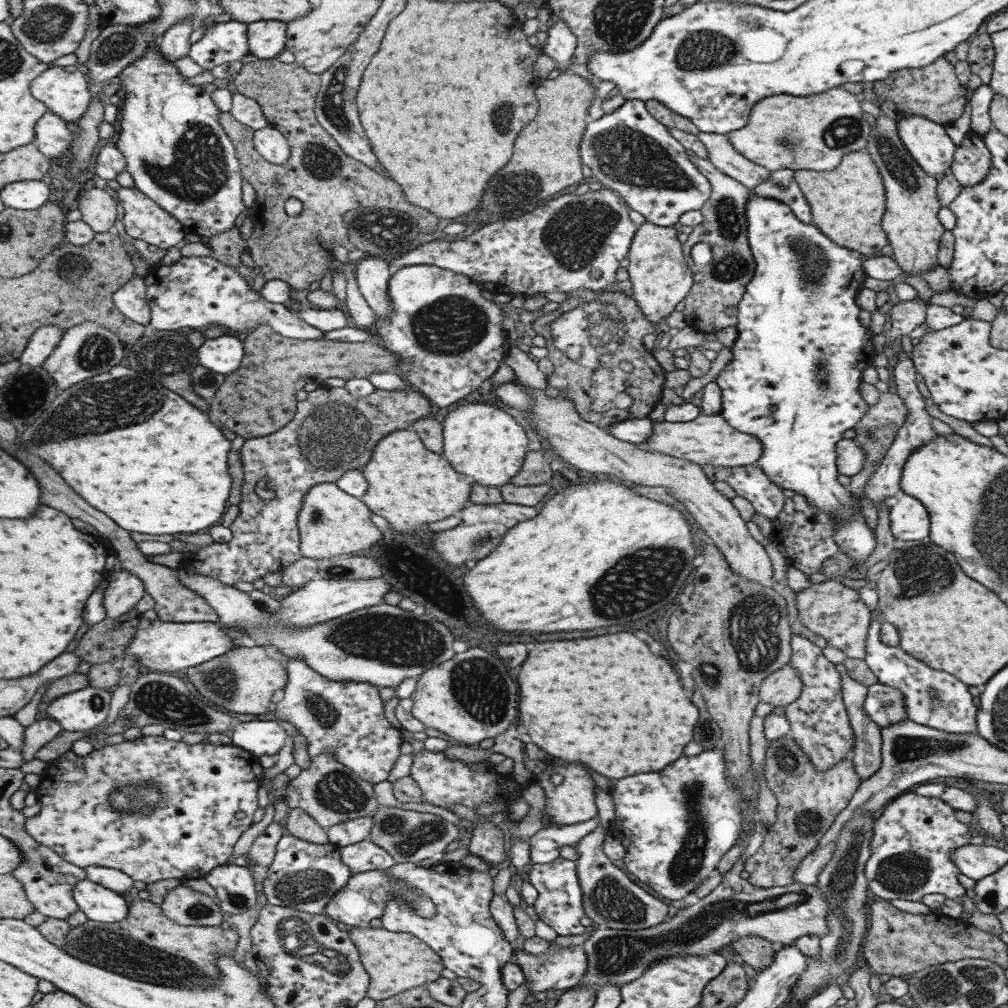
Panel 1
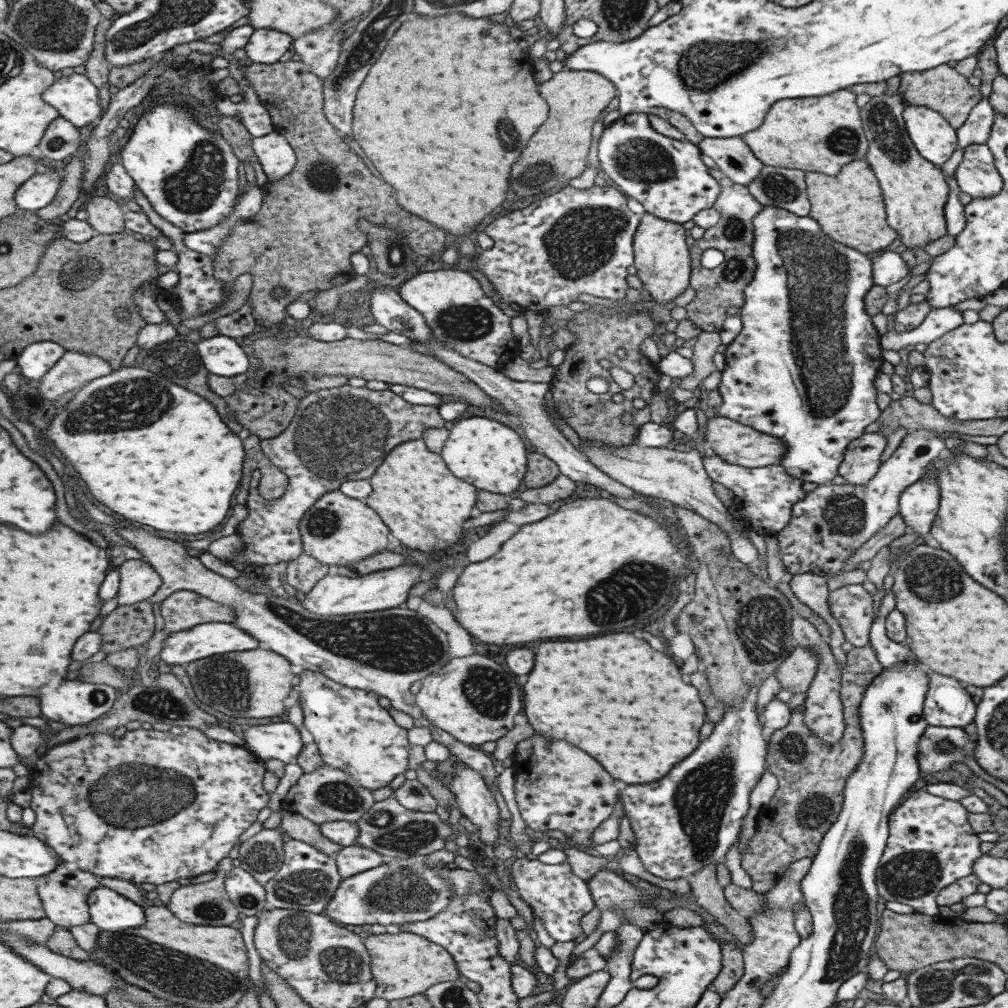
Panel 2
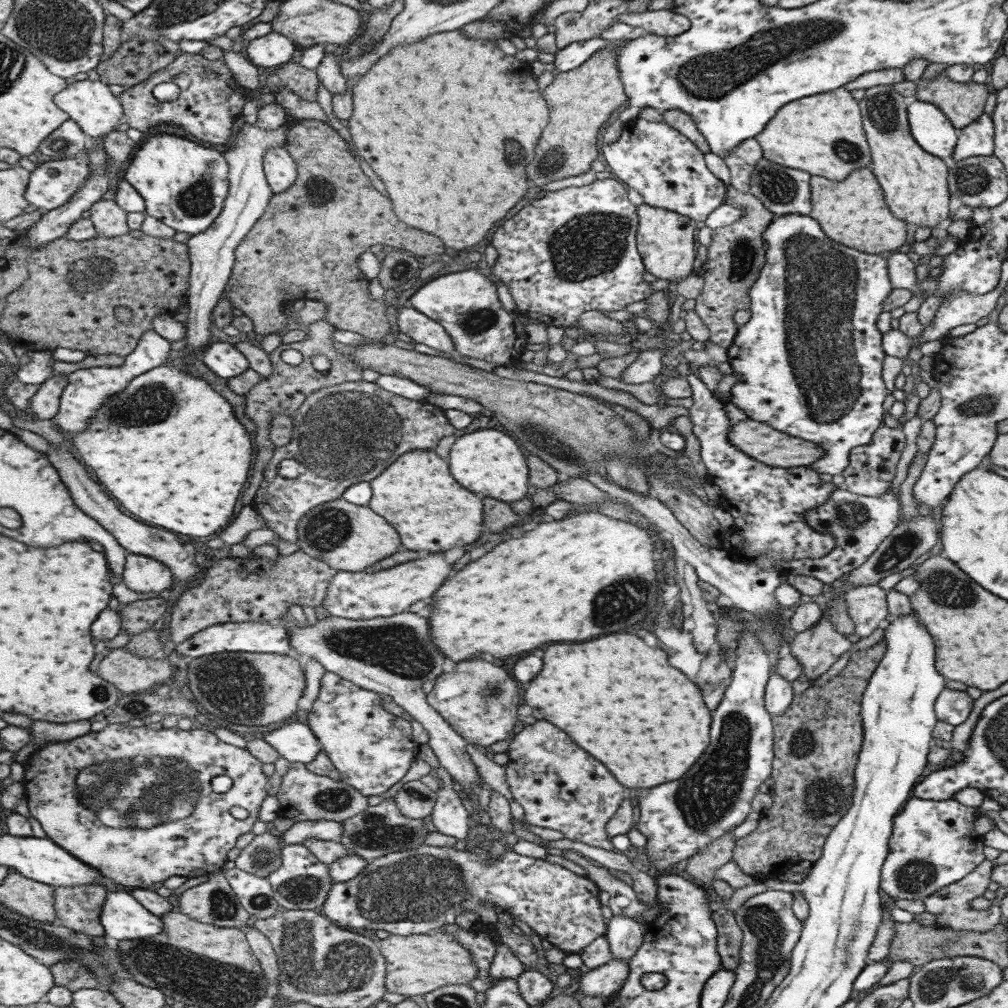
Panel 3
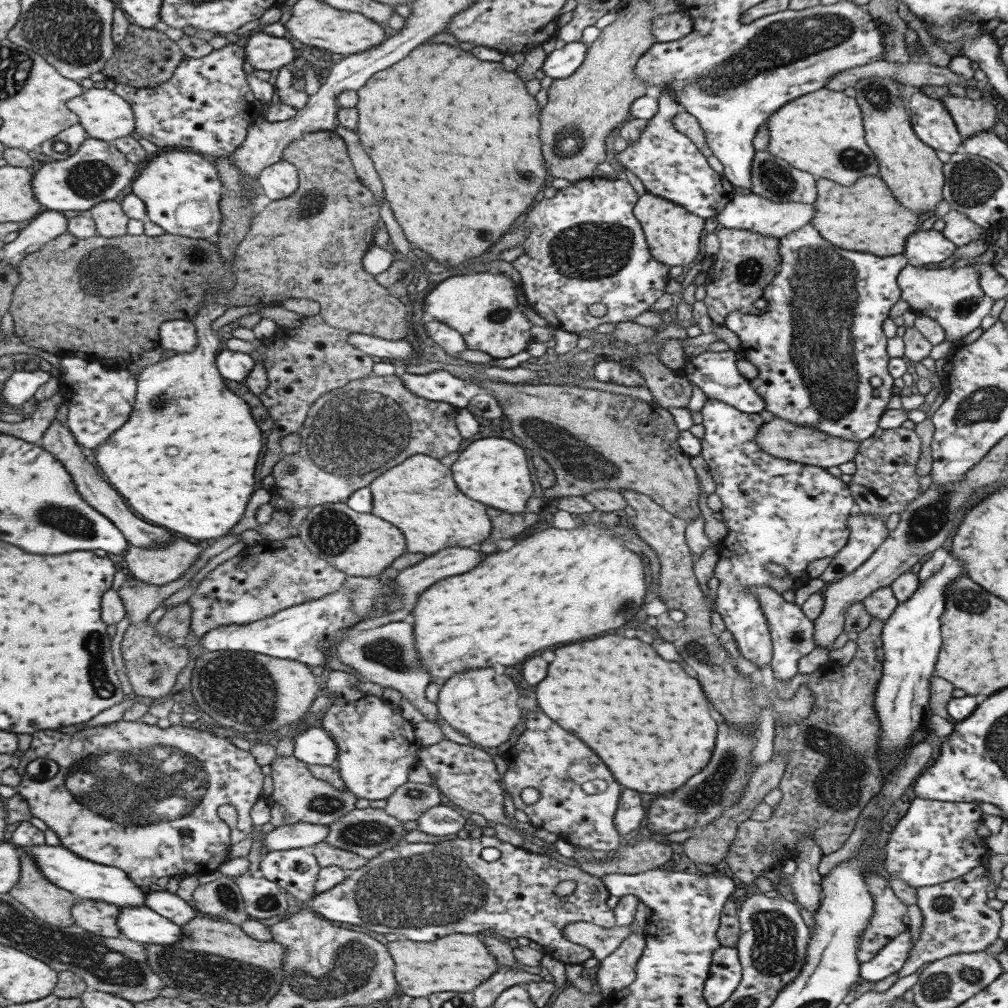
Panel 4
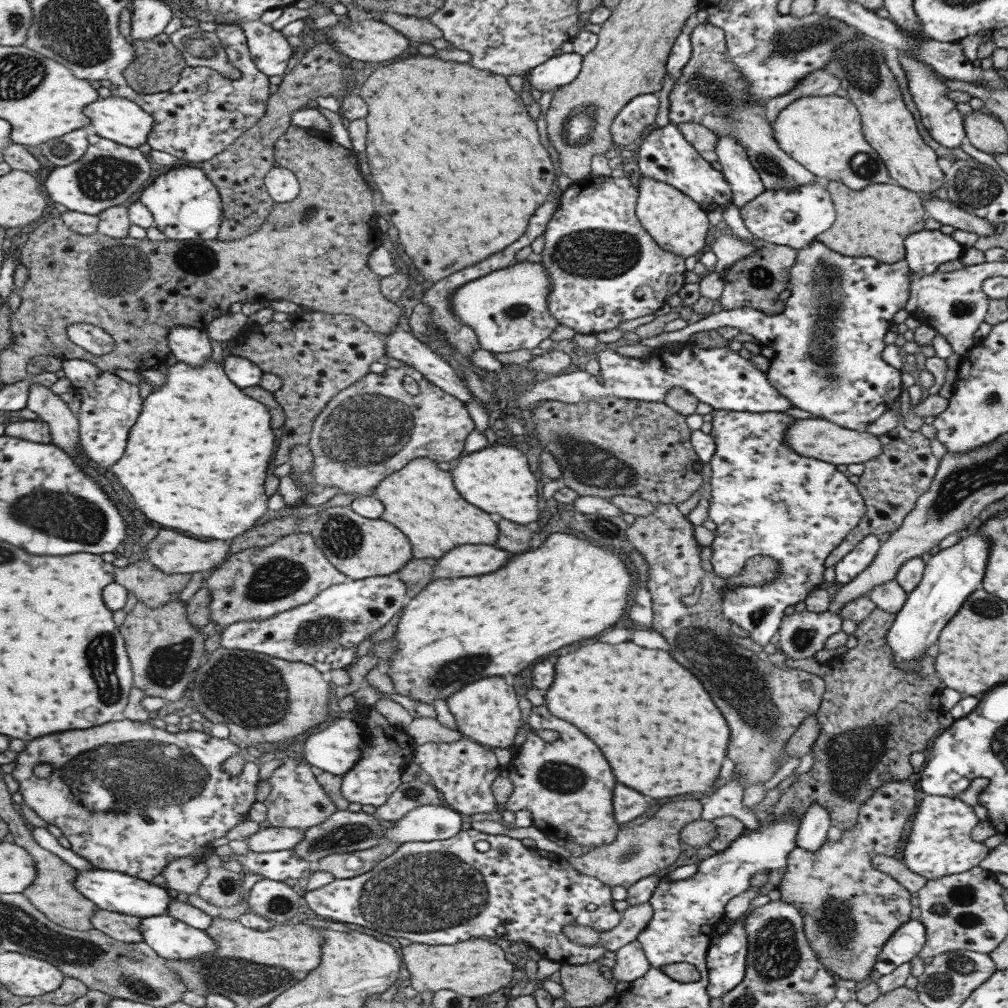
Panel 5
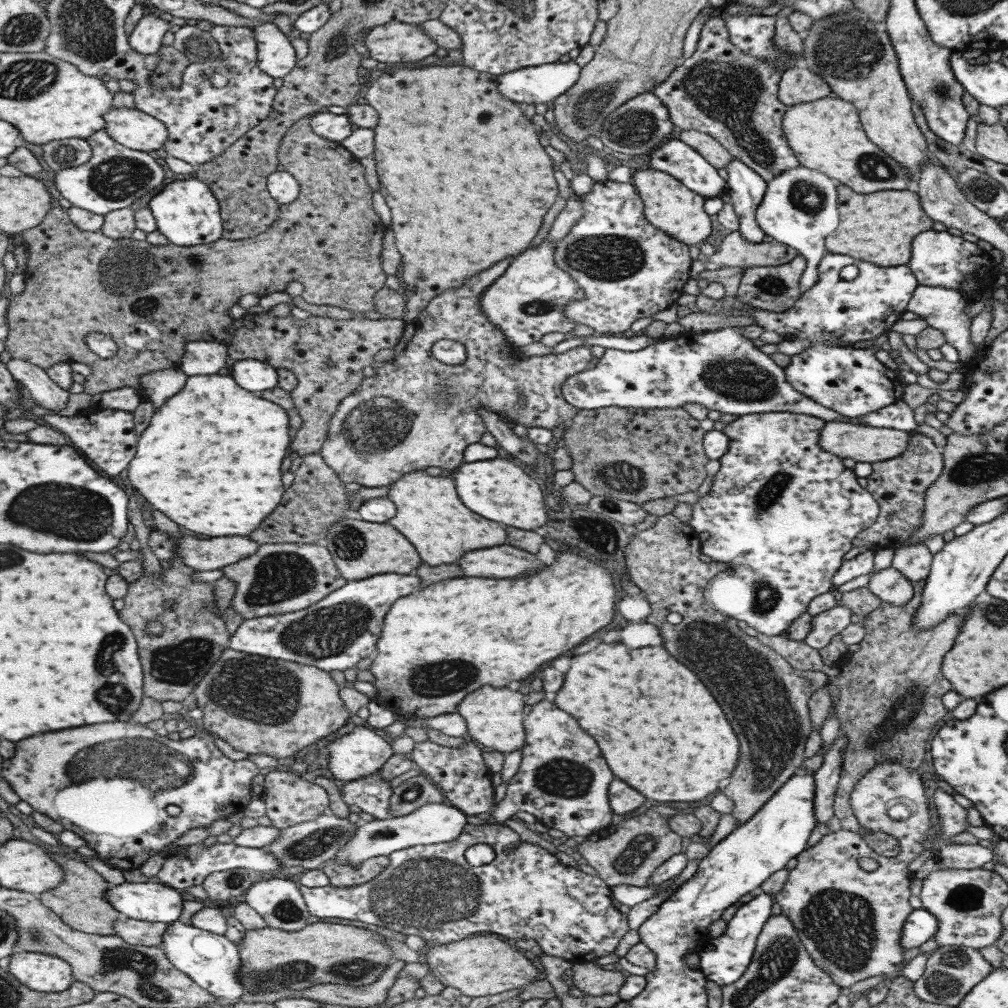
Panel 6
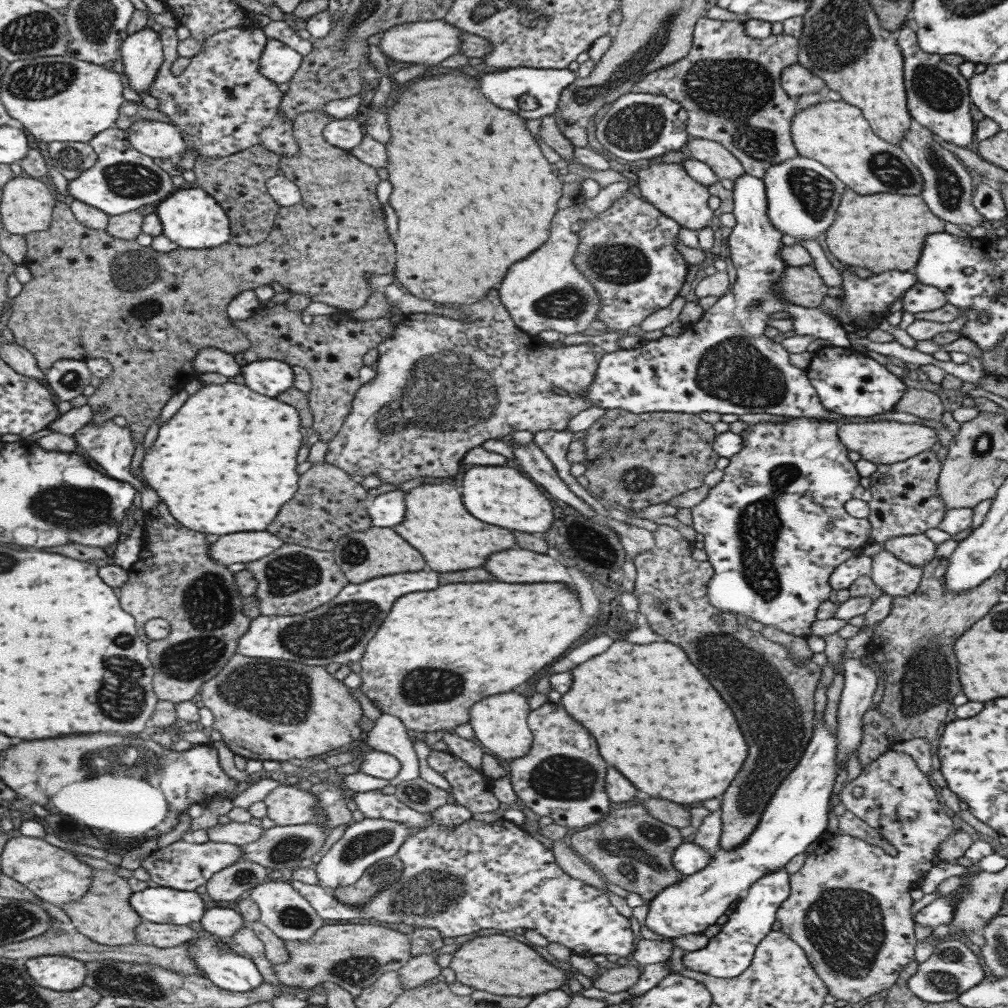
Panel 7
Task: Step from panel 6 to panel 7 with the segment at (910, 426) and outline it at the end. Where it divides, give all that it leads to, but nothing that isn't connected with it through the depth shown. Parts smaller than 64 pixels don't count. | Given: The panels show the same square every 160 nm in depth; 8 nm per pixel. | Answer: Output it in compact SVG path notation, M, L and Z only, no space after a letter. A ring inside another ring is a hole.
M743 174L733 181L733 211L735 225L729 234L727 257L732 275L731 289L721 295L713 306L702 312L702 317L685 325L677 336L663 335L654 341L643 342L634 350L615 350L601 356L594 372L594 380L584 390L584 400L590 406L604 409L621 409L633 414L641 413L689 413L716 412L717 414L775 414L791 418L834 418L840 424L843 415L828 411L809 384L804 370L791 365L788 353L779 344L763 335L763 328L773 312L787 312L793 317L792 330L796 335L808 334L814 338L829 340L832 347L848 350L849 341L839 321L817 308L805 308L789 304L777 295L777 278L781 278L787 266L781 261L781 231L771 226L767 219L765 185L760 178Z

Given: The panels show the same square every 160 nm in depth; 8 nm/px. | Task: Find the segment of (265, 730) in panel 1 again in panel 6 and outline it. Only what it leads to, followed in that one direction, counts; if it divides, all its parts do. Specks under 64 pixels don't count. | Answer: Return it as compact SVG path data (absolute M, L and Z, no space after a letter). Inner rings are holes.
M353 726L349 734L343 734L324 745L327 750L327 769L340 784L379 771L392 756L391 747L381 736L363 726Z

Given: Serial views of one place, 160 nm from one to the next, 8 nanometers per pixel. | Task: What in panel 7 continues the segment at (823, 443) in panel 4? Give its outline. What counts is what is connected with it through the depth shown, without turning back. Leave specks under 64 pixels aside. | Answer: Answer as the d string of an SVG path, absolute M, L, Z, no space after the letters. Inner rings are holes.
M871 421L869 423L840 423L837 438L849 451L857 452L863 460L873 464L893 464L911 458L923 450L929 450L937 435L933 428L919 423L899 423L896 421Z

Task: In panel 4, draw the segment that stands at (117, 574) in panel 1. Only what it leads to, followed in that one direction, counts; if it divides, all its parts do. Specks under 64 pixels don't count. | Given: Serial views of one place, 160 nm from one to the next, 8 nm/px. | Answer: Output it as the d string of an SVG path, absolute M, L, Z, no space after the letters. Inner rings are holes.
M172 538L155 548L129 545L123 557L128 574L145 584L161 586L182 576L197 560L203 547Z

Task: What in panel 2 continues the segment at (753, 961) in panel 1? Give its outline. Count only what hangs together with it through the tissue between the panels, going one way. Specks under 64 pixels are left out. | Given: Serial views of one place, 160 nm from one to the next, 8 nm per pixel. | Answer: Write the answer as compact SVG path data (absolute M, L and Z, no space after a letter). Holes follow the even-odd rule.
M712 862L701 868L699 872L691 874L688 878L691 893L694 896L694 900L696 900L696 904L703 907L709 914L711 914L711 916L714 916L716 921L719 924L722 924L729 934L733 934L738 944L749 944L752 941L750 939L752 938L752 934L750 933L751 926L748 923L748 920L743 918L738 912L735 912L735 910L733 910L729 906L729 903L724 899L722 886L719 886L716 881L717 866L718 862Z

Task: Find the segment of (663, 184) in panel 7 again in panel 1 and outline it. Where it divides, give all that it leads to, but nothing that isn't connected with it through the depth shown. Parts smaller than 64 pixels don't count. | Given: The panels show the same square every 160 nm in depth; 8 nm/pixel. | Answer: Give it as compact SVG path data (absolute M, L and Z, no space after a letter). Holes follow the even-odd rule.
M643 222L631 238L626 258L629 261L626 270L631 283L630 297L649 322L654 324L661 318L665 318L673 312L677 302L681 302L689 293L692 275L683 259L682 245L679 244L673 228Z

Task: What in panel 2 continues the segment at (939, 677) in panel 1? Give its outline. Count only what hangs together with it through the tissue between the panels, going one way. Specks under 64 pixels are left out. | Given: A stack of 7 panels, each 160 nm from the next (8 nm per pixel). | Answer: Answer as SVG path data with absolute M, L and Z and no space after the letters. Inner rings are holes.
M891 591L883 595L877 608L876 618L872 620L868 632L868 642L873 648L879 666L883 669L891 668L894 664L913 657L912 652L903 646L903 643L890 641L886 637L884 623L889 611L894 609L894 604L895 599ZM927 670L928 687L923 702L922 718L930 726L961 728L974 720L976 710L971 695L963 686L936 672Z

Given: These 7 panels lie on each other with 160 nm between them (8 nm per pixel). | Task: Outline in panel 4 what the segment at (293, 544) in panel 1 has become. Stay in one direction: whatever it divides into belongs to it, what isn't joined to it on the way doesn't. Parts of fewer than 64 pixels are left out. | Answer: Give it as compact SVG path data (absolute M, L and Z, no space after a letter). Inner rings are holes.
M397 374L363 377L349 381L345 386L330 390L317 397L309 407L298 436L299 450L292 455L283 454L271 469L273 488L271 495L281 496L288 503L288 511L319 506L327 503L343 503L359 488L368 484L378 474L413 455L427 455L439 460L444 454L461 448L461 435L456 429L456 407L446 402L435 402L415 396L406 389Z

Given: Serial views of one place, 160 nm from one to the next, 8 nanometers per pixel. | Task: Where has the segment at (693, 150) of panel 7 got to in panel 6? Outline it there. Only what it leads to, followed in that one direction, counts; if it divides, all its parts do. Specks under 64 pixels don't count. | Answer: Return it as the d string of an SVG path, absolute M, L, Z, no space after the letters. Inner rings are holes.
M680 129L675 138L697 151L713 168L724 168L733 156L725 150L712 136L698 130Z

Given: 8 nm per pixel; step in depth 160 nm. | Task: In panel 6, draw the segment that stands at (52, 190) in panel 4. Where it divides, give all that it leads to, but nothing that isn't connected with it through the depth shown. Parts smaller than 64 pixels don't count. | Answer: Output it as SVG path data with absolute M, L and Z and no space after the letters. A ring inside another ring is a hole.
M104 129L97 130L88 140L93 146L91 160L81 166L60 170L55 176L56 188L72 206L105 215L129 207L143 194L162 188L167 182L166 174L147 152L121 146Z

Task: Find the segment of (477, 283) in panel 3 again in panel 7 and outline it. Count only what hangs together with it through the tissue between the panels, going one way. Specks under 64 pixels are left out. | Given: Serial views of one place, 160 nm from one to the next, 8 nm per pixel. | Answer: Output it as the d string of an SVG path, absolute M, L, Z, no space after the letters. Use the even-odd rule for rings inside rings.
M575 203L559 210L553 216L549 240L533 250L529 258L523 258L521 262L509 266L509 272L505 272L498 297L519 330L531 336L537 335L541 330L556 330L560 336L565 336L583 332L596 320L600 300L595 288L572 263L580 235L569 230L577 220L593 218L597 218L597 215L585 208L575 208Z

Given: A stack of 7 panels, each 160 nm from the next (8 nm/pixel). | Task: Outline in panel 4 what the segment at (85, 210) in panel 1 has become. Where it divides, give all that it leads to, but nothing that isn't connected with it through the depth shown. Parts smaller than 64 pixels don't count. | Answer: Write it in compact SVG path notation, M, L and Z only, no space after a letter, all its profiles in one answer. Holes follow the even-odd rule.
M103 201L90 212L96 221L97 234L102 238L114 238L126 233L128 219L123 214L120 204L115 201Z

